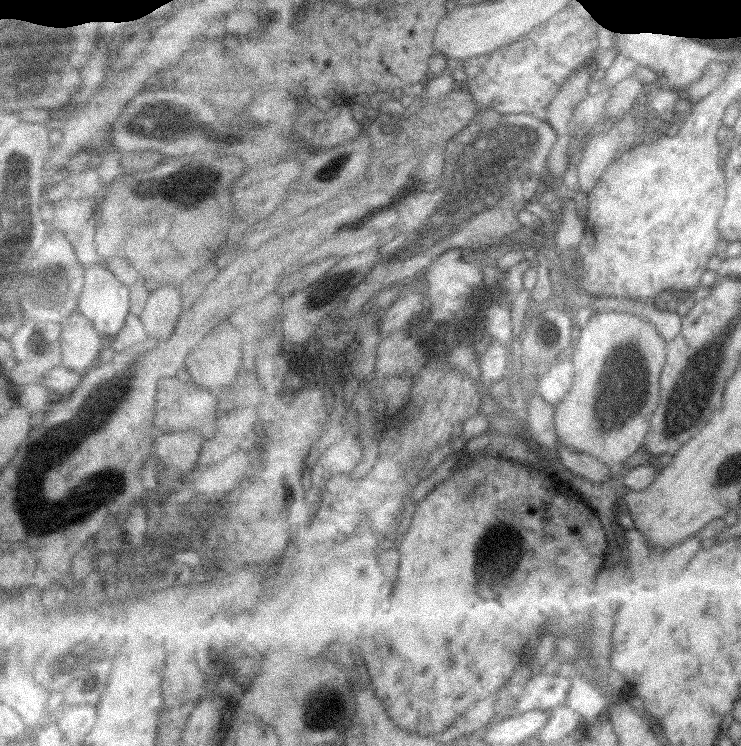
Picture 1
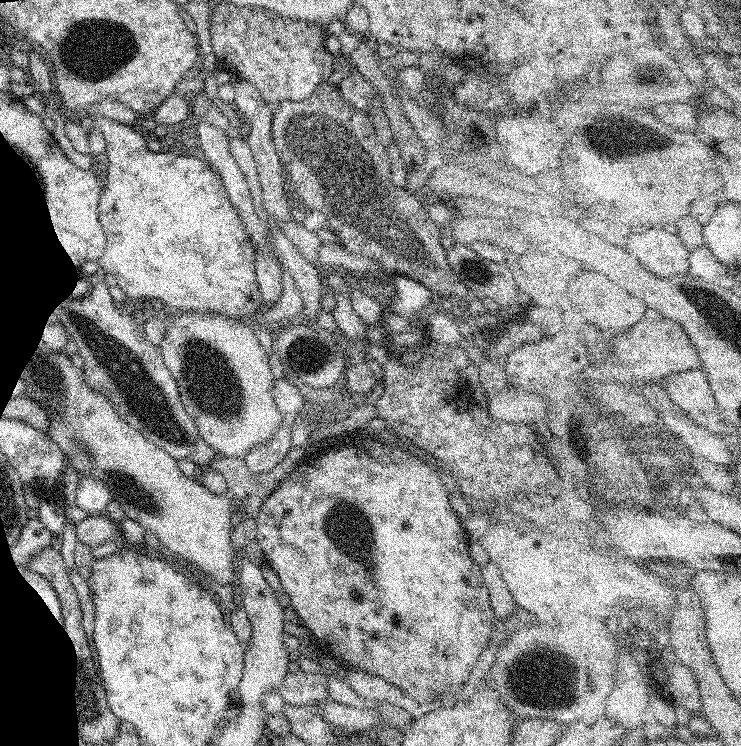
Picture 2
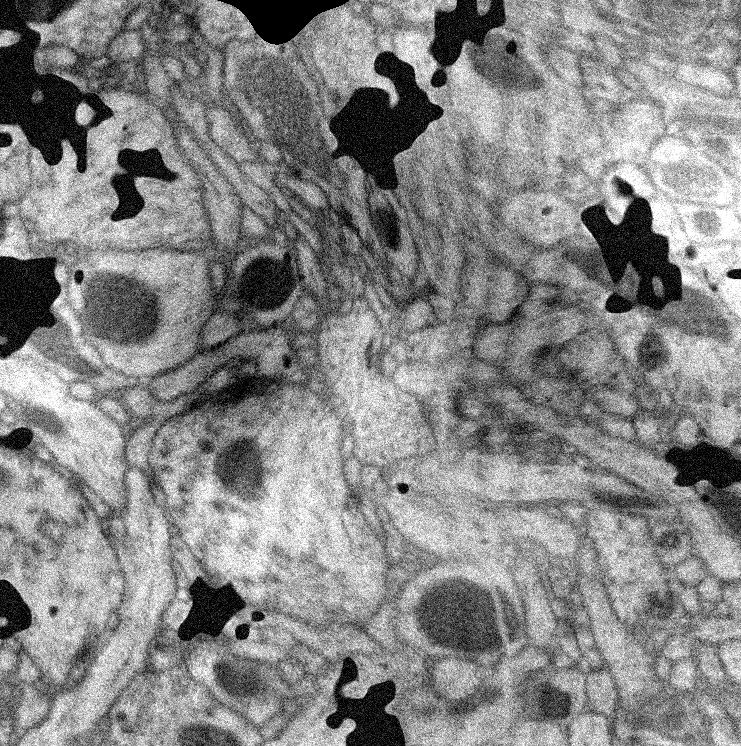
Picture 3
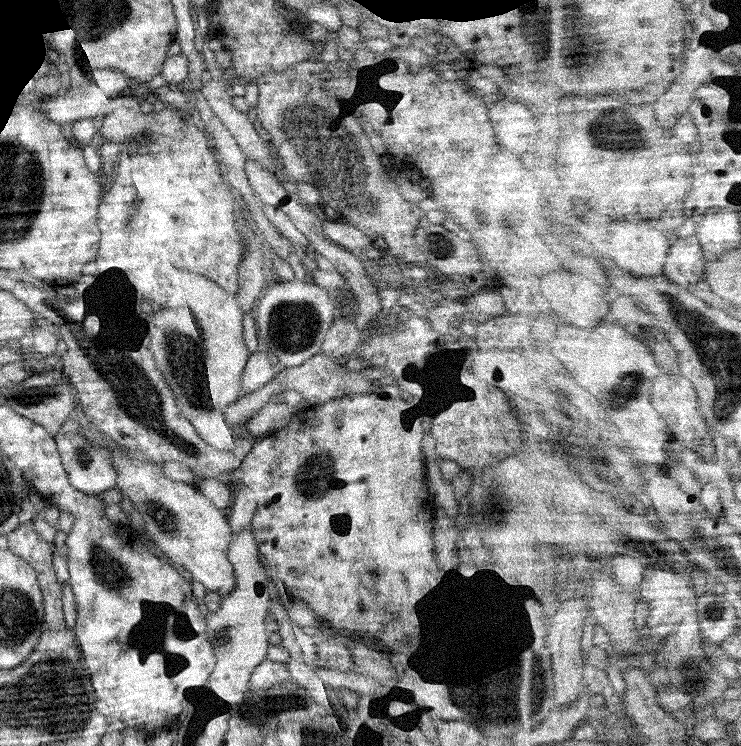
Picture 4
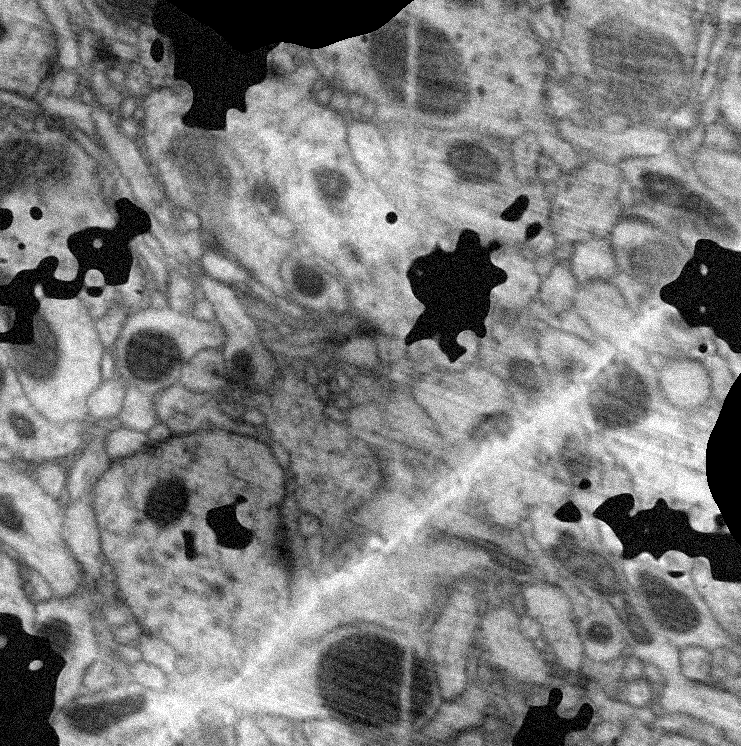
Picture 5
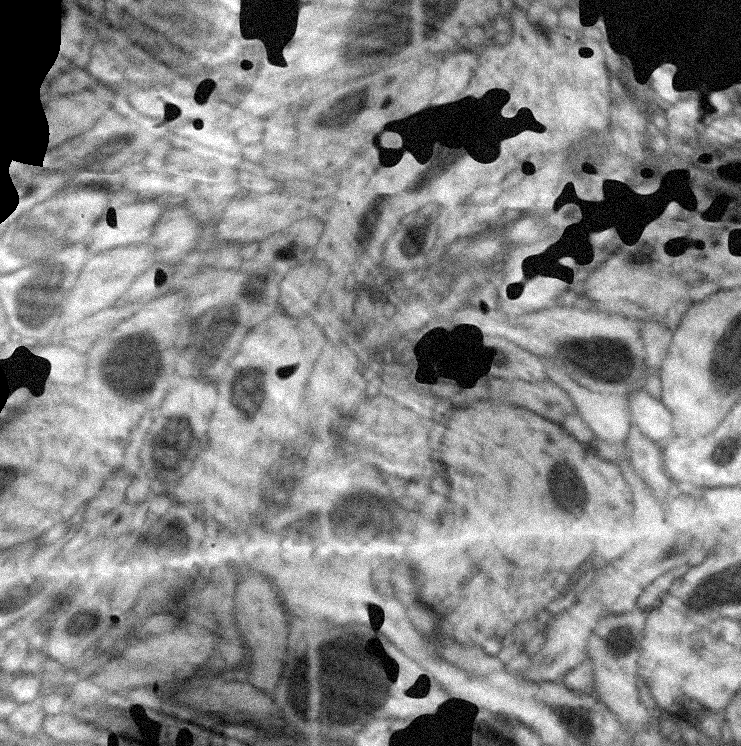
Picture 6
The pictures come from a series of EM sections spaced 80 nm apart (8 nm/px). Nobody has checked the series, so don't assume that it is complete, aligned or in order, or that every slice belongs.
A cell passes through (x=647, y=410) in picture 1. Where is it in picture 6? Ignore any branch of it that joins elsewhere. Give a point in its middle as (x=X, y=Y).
(x=722, y=347)

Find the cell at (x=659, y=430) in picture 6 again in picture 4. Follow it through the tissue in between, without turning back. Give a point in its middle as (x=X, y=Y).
(x=258, y=372)

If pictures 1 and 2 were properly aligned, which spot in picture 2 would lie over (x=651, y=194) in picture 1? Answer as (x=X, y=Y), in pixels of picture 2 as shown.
(x=173, y=206)

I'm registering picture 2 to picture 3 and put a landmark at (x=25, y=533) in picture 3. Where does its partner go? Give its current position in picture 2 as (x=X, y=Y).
(x=145, y=630)

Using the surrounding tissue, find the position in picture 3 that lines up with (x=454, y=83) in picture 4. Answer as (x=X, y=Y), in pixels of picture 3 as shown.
(x=363, y=14)

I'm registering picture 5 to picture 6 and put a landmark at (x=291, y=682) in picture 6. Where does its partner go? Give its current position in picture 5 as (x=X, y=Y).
(x=428, y=684)

